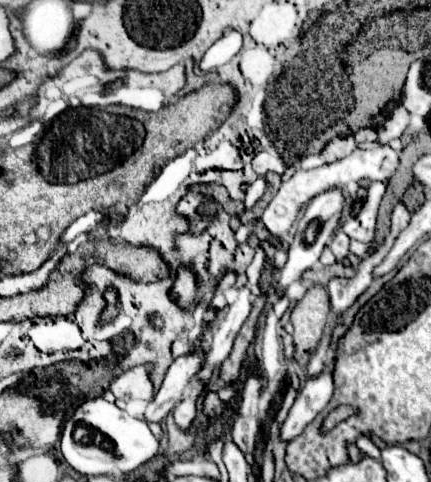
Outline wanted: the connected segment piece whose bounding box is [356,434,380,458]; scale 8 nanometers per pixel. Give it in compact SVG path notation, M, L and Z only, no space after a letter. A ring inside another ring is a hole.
M360 435L356 440L356 446L358 448L362 448L368 456L374 456L374 458L380 458L380 448L372 442L368 437L365 435Z

